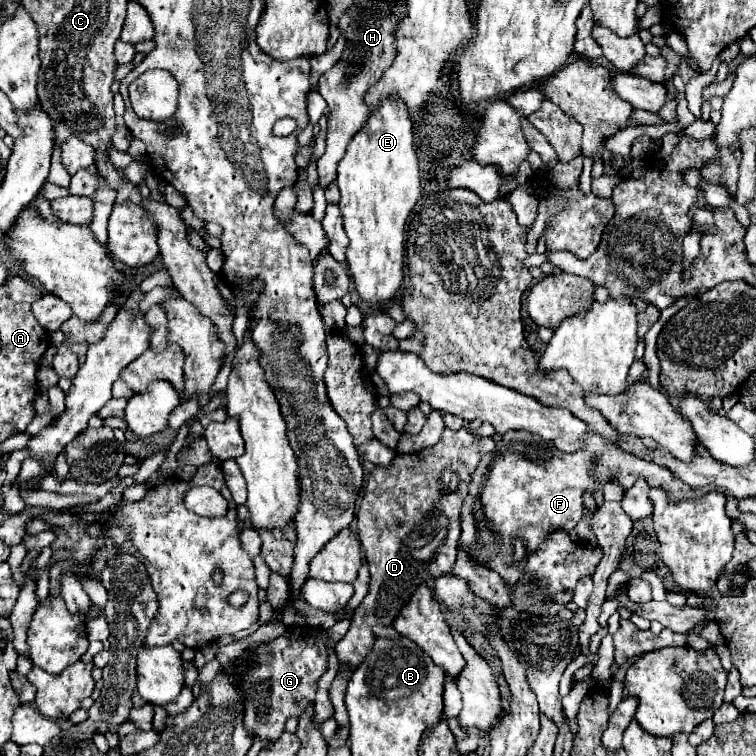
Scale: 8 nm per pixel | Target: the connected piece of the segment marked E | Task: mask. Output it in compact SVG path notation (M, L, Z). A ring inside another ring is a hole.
M388 96L350 140L338 164L340 214L350 238L346 252L360 298L372 306L392 300L404 278L406 220L420 200L418 158L412 144L412 120L396 96Z

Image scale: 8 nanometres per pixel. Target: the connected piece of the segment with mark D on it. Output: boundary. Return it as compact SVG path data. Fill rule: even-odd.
M446 428L442 432L440 442L432 448L420 450L420 456L418 454L396 456L392 466L388 468L376 466L370 472L364 498L356 512L356 526L358 526L356 534L364 552L364 560L370 570L370 590L360 602L360 606L354 610L348 634L336 644L336 656L340 660L340 666L348 664L350 670L354 670L364 660L364 656L372 650L372 644L376 640L376 636L372 634L372 626L374 624L390 626L392 620L400 614L400 608L408 602L408 598L422 580L448 574L448 570L456 562L456 542L460 538L460 508L468 494L470 474L476 470L482 454L492 450L494 450L492 438L476 438L466 428L458 432Z

